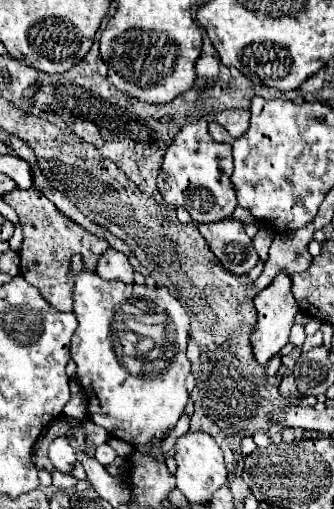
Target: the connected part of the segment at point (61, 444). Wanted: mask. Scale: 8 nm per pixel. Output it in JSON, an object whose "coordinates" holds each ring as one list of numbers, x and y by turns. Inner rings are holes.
{"coordinates":[[56,438,50,444,50,460,56,466,56,470,64,472,64,474,72,474,74,464,76,464,76,452,72,450,72,446,66,442,66,438]]}

